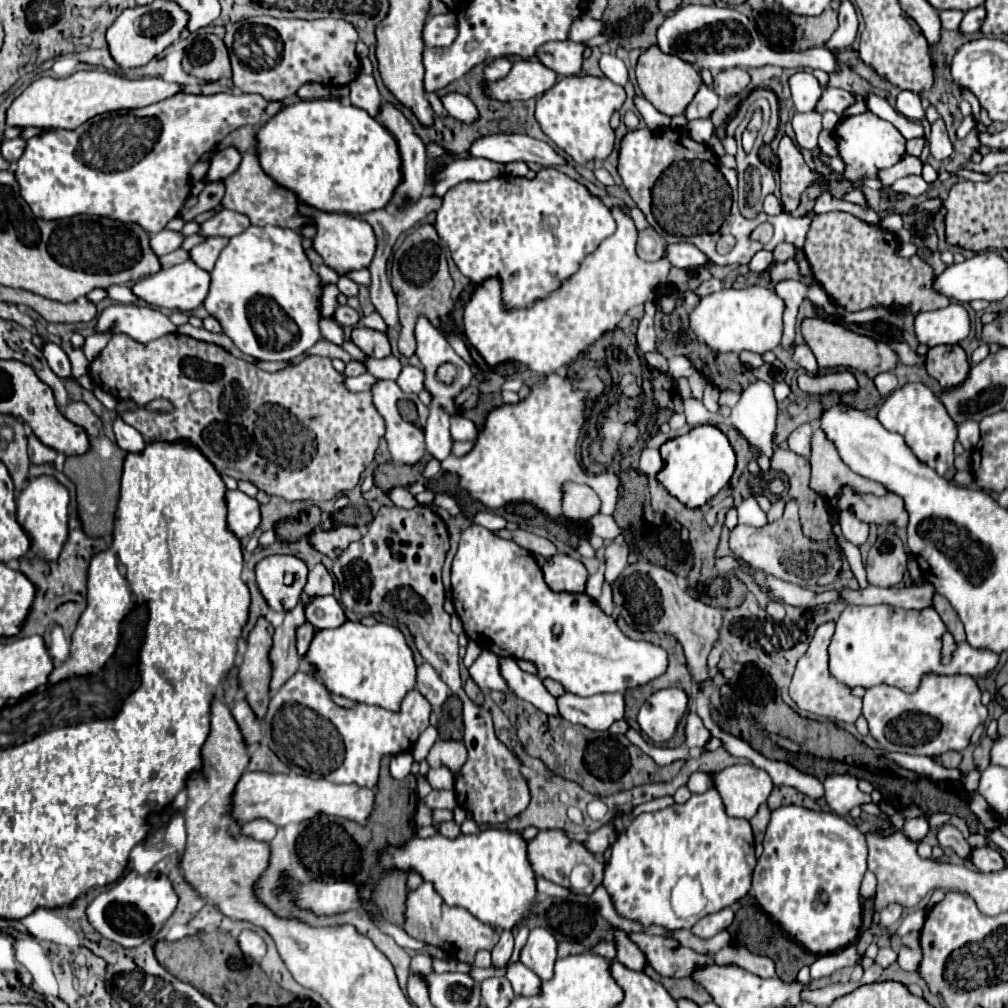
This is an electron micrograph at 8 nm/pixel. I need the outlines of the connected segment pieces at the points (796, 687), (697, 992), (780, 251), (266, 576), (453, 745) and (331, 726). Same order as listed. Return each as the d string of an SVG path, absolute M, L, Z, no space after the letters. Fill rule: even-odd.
M827 622L827 624L821 624L817 630L815 630L815 636L809 644L809 650L803 654L803 658L797 662L797 670L793 674L793 680L791 680L791 686L789 686L789 696L791 700L801 708L801 710L807 710L807 712L815 712L815 714L821 714L821 716L827 716L829 720L841 720L841 722L855 722L859 716L861 716L861 698L855 698L851 696L849 688L841 682L837 682L831 674L829 674L829 660L827 660L827 646L833 638L833 630L835 630L835 624L833 622Z
M647 964L647 968L645 968L643 972L645 972L651 980L663 984L663 988L665 988L675 1000L687 998L687 1000L693 1000L693 1002L699 1004L699 1006L703 1006L705 1002L711 1002L711 996L709 996L697 982L693 982L691 978L667 978L667 976L659 976L649 964Z
M779 244L777 248L775 248L775 258L773 258L773 262L771 262L771 266L775 266L777 262L785 262L787 258L795 258L795 254L797 254L797 248L793 246L793 244Z
M267 556L255 566L255 574L263 598L267 600L269 608L277 612L295 608L307 582L307 566L295 556ZM285 572L293 572L295 576L295 582L291 586L283 584Z
M439 740L433 744L433 748L427 754L427 762L431 768L449 768L451 772L459 772L459 768L467 760L467 750L463 742L455 740Z
M299 670L271 696L263 724L269 724L273 752L295 774L321 776L333 784L375 788L381 756L411 750L419 734L429 726L429 712L431 704L417 690L407 692L399 712L367 704L341 708L331 700L329 690L319 678Z

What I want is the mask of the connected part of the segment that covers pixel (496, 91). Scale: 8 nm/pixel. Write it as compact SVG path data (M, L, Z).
M517 60L503 80L485 82L483 92L493 100L529 100L541 96L557 82L557 74L537 60Z

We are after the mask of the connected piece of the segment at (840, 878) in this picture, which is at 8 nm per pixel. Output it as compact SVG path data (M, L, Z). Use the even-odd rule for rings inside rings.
M783 806L771 812L767 832L763 838L763 854L757 860L751 896L757 898L761 908L771 914L797 942L813 954L837 952L855 942L861 926L862 905L859 884L867 872L867 842L851 822L833 812L815 812L801 806Z

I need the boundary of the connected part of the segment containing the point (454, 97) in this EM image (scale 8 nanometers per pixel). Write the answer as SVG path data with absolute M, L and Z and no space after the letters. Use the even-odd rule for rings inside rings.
M447 94L441 98L445 110L449 112L449 116L465 122L465 124L473 124L475 120L479 120L479 110L475 108L475 104L461 94Z

